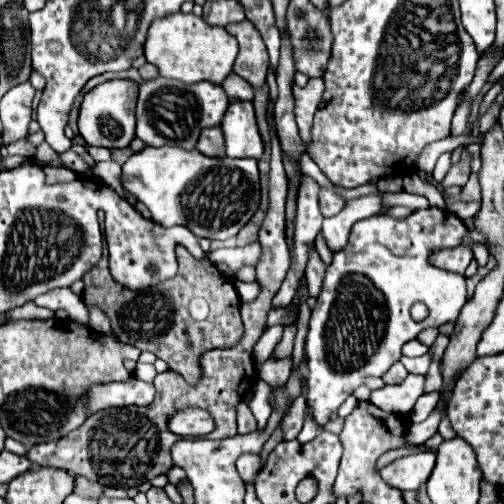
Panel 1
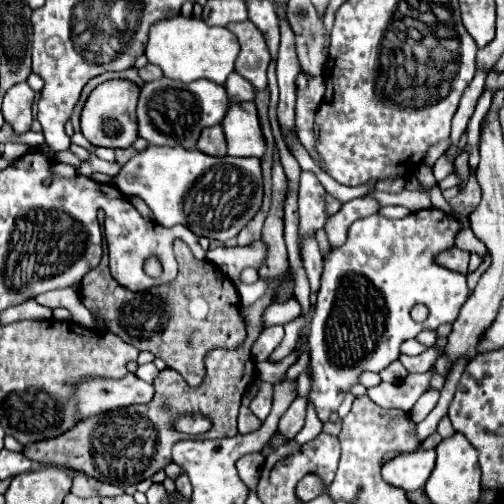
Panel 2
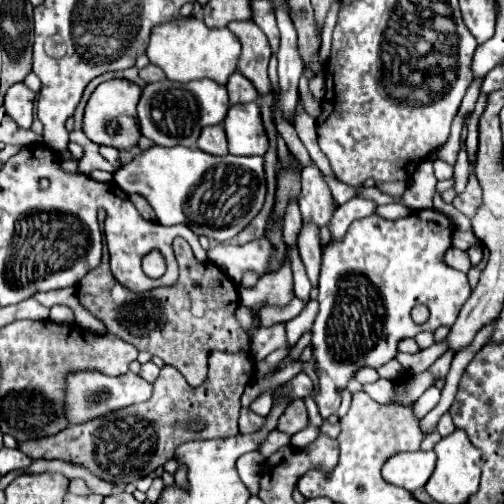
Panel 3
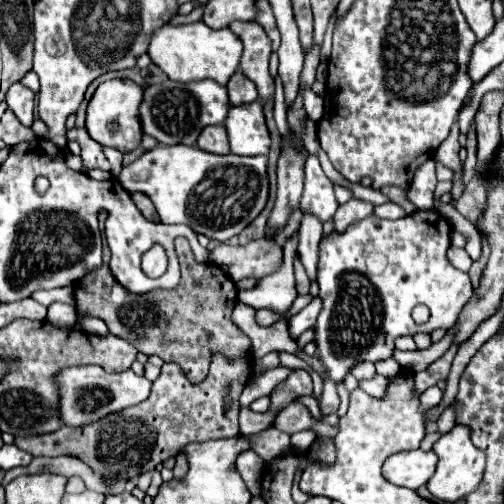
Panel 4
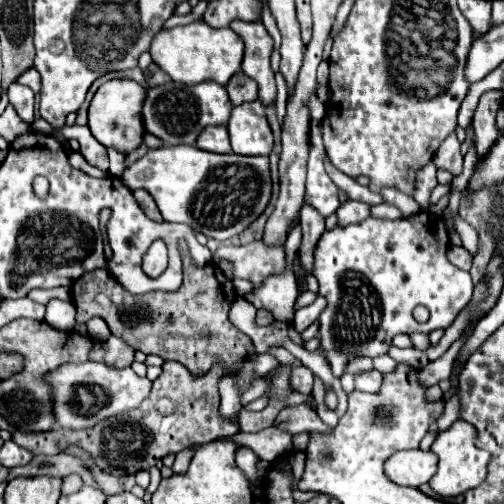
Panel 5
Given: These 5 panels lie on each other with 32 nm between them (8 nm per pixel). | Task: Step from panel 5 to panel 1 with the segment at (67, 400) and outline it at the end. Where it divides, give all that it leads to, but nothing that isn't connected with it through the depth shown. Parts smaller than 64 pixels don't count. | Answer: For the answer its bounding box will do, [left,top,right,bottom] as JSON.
[88,378,154,412]

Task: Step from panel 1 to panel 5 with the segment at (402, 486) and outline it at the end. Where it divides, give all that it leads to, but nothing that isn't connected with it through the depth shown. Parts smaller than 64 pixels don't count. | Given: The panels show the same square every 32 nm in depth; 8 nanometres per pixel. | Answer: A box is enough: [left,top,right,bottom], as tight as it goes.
[384,450,438,488]

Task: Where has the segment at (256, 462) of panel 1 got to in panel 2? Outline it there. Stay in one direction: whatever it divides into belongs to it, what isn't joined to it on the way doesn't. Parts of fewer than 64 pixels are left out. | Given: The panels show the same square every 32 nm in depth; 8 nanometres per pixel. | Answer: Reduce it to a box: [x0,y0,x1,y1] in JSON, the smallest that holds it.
[237,453,265,490]

